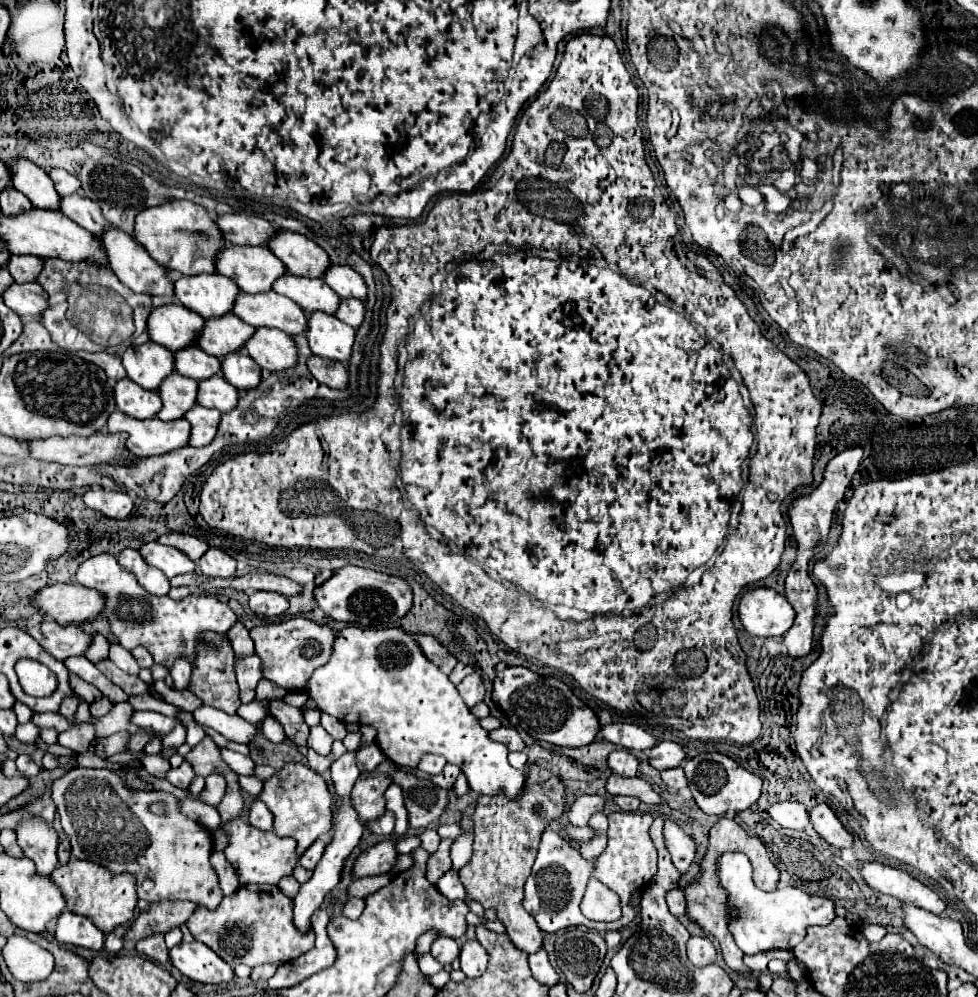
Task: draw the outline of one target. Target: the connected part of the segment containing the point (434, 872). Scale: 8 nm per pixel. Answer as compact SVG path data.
M441 840L439 850L437 850L435 854L431 854L429 860L427 860L427 872L425 872L425 878L433 884L439 880L439 876L443 876L443 872L447 872L447 870L451 868L449 846L451 846L451 840Z

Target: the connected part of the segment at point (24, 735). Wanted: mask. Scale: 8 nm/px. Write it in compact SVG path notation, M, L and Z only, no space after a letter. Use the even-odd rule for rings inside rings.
M31 722L19 724L17 730L15 730L15 738L25 742L25 744L33 744L39 738L39 728L35 724L31 724Z

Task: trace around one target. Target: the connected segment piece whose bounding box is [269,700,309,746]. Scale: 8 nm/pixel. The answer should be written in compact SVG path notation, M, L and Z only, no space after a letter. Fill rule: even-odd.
M271 700L269 702L269 712L283 726L287 738L293 744L297 744L297 746L305 746L307 744L309 726L303 720L301 708L295 708L291 704L285 704L283 700Z

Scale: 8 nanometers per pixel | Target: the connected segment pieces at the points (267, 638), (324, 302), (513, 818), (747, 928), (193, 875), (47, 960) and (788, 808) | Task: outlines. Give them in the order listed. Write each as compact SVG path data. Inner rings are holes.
M295 616L277 624L255 626L249 630L249 634L255 642L255 652L263 660L263 676L287 688L289 692L305 690L307 678L313 674L313 670L327 664L327 658L331 658L331 640L335 638L327 624L317 624L303 616Z
M283 274L275 280L273 290L297 302L305 312L323 310L327 314L335 312L339 296L321 278L299 278L293 274Z
M529 764L525 786L517 798L507 798L503 792L497 796L479 796L475 804L475 844L473 858L459 870L459 878L467 890L467 897L477 900L485 910L495 908L497 918L507 928L507 934L519 950L533 954L543 946L543 932L535 918L523 908L523 884L531 874L537 856L541 834L545 828L559 820L567 808L565 786L553 770Z
M723 854L719 858L719 878L721 886L729 892L729 906L735 906L741 912L739 920L733 920L729 926L737 946L745 954L759 954L775 948L791 950L803 940L807 926L829 924L837 916L831 898L807 894L799 888L777 888L775 892L759 890L751 880L751 864L745 854Z
M75 766L53 782L53 802L57 804L73 856L101 864L113 874L133 874L141 900L189 900L209 910L215 910L223 900L219 878L209 862L213 848L211 832L187 818L173 794L157 790L133 792L123 778L109 770ZM157 800L167 802L167 818L159 818L147 810ZM145 880L151 880L153 886L145 888Z
M9 936L2 954L8 969L17 980L41 981L53 971L53 956L25 936Z
M779 802L779 804L773 804L767 812L783 828L803 830L809 824L809 814L805 806L799 802Z

